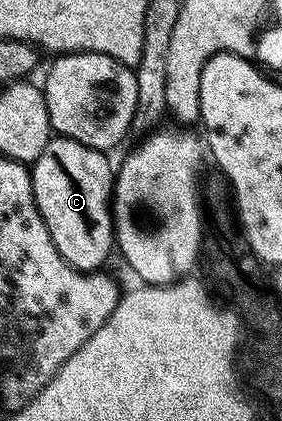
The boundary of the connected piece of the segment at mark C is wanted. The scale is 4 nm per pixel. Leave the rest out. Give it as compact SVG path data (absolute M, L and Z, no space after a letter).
M53 137L30 168L35 204L49 229L57 253L79 271L98 271L115 247L111 213L113 163L102 151L69 138Z

